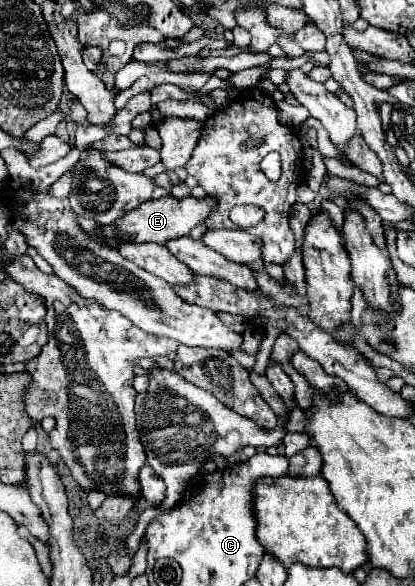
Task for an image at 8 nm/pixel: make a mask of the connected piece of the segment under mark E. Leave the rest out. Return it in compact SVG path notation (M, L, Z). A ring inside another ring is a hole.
M166 195L162 199L156 199L156 201L146 201L142 203L140 207L132 209L130 213L126 213L124 217L116 219L114 223L108 223L108 225L98 225L96 233L90 233L86 231L88 237L92 239L104 239L108 247L114 247L118 249L120 247L120 241L126 239L126 241L132 241L132 243L168 243L172 239L178 239L178 237L184 237L190 233L190 229L198 223L204 223L206 221L206 215L212 211L214 207L214 199L206 197L202 201L194 199L194 197L186 197L186 199L176 199L172 195Z

